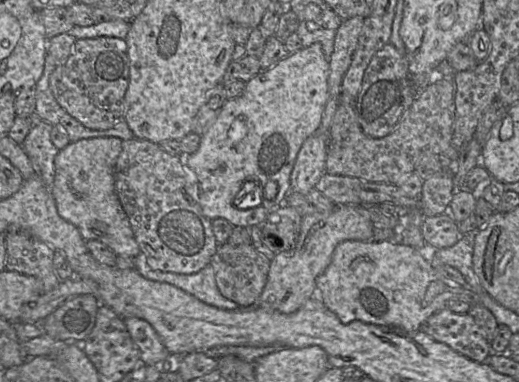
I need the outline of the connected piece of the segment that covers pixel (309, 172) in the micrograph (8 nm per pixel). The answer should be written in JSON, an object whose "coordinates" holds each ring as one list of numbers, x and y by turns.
{"coordinates":[[313,134,304,141,291,172,290,191,307,193,315,188,326,170,327,148,325,135]]}

